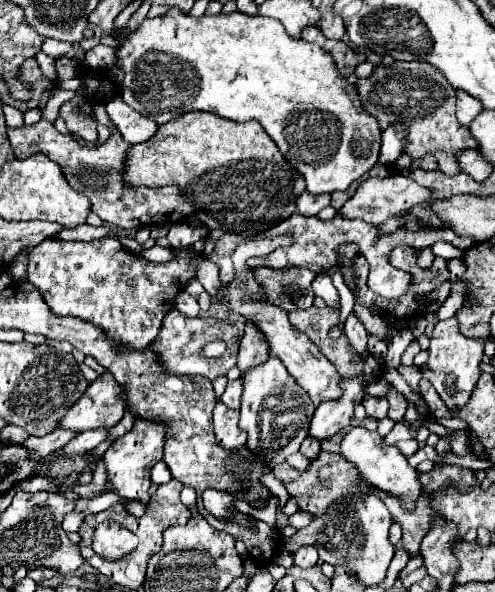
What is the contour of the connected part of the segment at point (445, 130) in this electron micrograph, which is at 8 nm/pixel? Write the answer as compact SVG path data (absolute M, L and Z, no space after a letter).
M395 61L385 67L379 65L371 77L359 79L357 83L359 97L367 113L371 113L381 129L387 129L391 123L407 125L407 155L421 159L431 153L437 157L439 169L447 175L459 173L457 155L463 149L479 149L479 143L469 133L469 127L457 123L455 117L455 89L447 83L443 73L423 61Z

